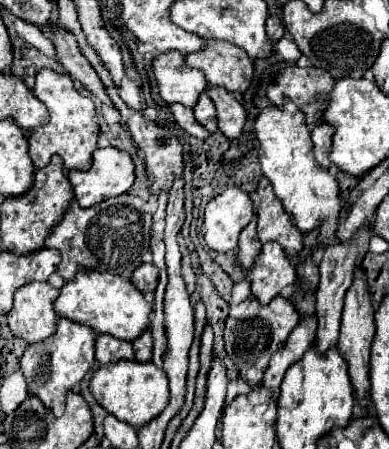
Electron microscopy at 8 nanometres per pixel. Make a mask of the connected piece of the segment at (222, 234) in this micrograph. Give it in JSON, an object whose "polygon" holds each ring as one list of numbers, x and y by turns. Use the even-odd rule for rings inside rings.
{"polygon":[[238,188,212,198,204,210,204,242,210,250,226,254,238,248,238,236,252,220,252,200]]}

